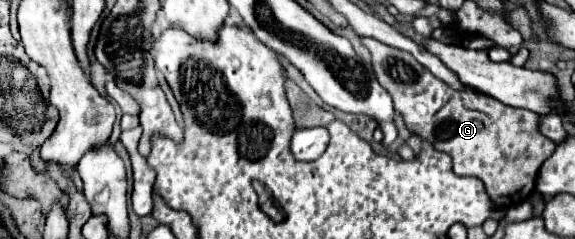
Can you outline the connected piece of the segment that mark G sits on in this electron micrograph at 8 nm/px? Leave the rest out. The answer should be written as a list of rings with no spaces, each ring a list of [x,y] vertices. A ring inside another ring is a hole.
[[[361,37],[361,41],[371,53],[373,71],[377,75],[377,81],[391,93],[395,111],[401,113],[407,129],[413,135],[419,135],[421,139],[431,141],[437,151],[451,155],[457,175],[473,175],[473,177],[481,179],[483,183],[487,183],[487,193],[497,209],[509,209],[509,207],[525,201],[533,193],[537,169],[541,167],[545,157],[549,157],[549,153],[553,153],[553,147],[555,147],[555,143],[551,139],[547,139],[539,133],[539,127],[537,127],[539,115],[537,113],[501,105],[499,101],[487,97],[487,95],[473,95],[467,89],[465,89],[465,93],[459,93],[459,91],[451,89],[447,83],[433,77],[425,67],[421,67],[421,63],[415,61],[415,57],[411,53],[393,49],[389,45],[383,45],[381,41],[367,39],[367,37],[365,39]]]

